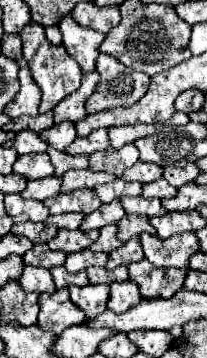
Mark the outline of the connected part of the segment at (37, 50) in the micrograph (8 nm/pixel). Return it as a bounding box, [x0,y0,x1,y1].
[23,23,81,113]

